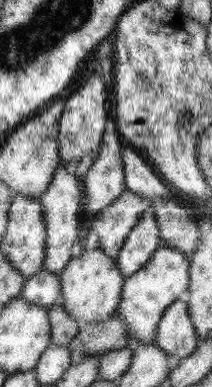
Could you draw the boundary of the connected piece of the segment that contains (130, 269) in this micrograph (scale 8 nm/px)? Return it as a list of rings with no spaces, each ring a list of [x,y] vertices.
[[[149,209],[142,212],[138,223],[128,233],[116,258],[117,267],[122,272],[124,279],[128,279],[139,271],[161,244],[162,239],[156,224],[154,210]]]

